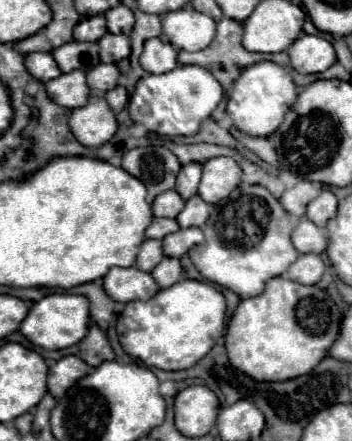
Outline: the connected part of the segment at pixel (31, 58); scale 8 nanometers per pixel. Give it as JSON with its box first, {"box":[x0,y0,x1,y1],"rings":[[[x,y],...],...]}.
{"box":[25,53,61,83],"rings":[[[29,53],[25,57],[25,65],[27,65],[27,71],[43,83],[61,75],[61,69],[55,65],[55,59],[51,57],[51,53]]]}

